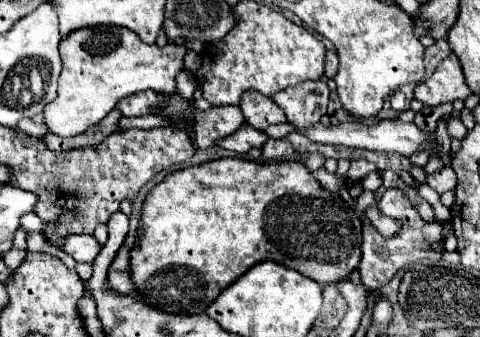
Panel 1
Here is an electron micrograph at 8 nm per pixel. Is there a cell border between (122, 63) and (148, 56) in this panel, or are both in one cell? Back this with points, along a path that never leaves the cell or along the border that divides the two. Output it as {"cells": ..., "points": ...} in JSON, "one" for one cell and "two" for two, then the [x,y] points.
{"cells":"one","points":[[135,58]]}

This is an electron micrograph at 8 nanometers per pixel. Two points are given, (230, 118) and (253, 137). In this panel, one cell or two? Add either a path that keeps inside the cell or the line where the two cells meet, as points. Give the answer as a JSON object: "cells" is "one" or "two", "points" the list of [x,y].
{"cells":"two","points":[[216,146],[221,139],[225,139],[225,137],[229,137],[229,135],[238,131],[246,122]]}

